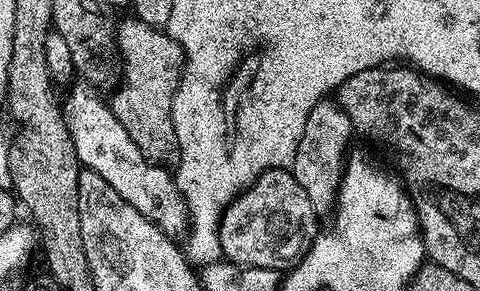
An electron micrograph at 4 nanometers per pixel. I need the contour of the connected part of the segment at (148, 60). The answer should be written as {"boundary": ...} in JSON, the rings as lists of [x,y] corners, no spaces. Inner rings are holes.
{"boundary":[[[134,17],[118,20],[115,41],[118,54],[121,56],[121,78],[114,88],[116,89],[115,96],[109,99],[111,112],[115,114],[117,121],[121,121],[121,125],[125,127],[125,133],[129,133],[129,137],[133,139],[133,145],[141,149],[145,158],[163,161],[163,158],[177,147],[177,123],[173,118],[173,112],[179,79],[183,76],[185,62],[183,50],[181,45],[177,45],[177,41],[173,41],[170,35],[160,28],[150,27],[148,23],[143,23]]]}

